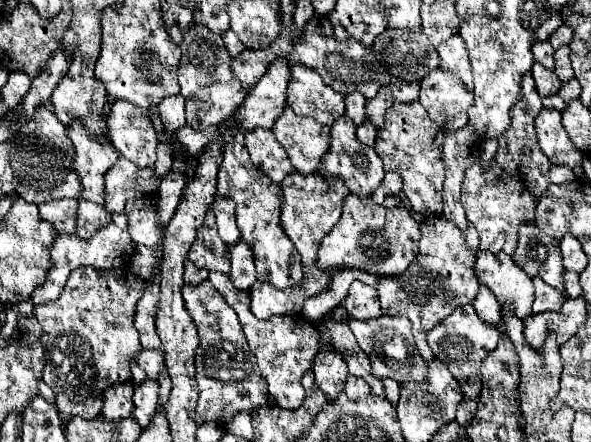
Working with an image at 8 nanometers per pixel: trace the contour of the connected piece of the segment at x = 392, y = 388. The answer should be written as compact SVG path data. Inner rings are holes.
M384 378L382 380L384 382L384 394L386 394L386 398L396 406L398 404L398 398L400 398L400 384L396 382L396 380L392 380L392 378Z

